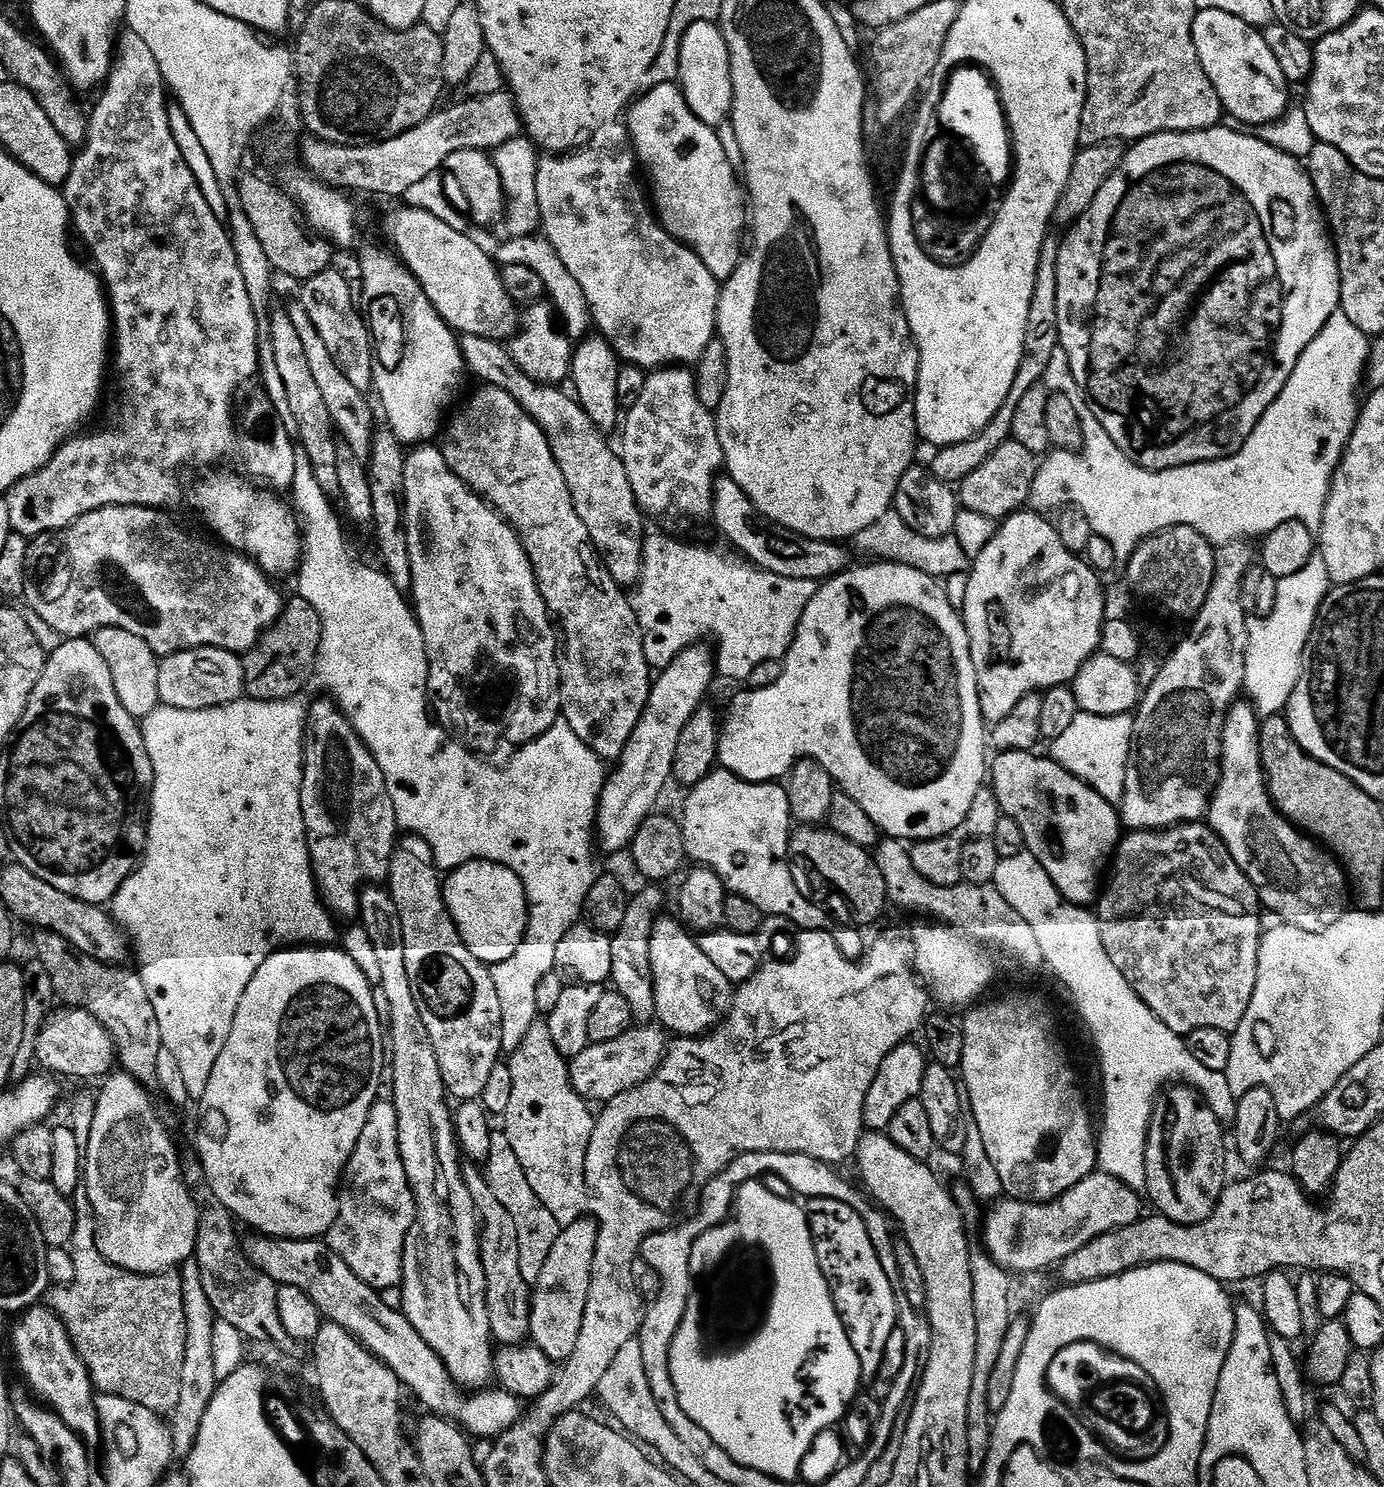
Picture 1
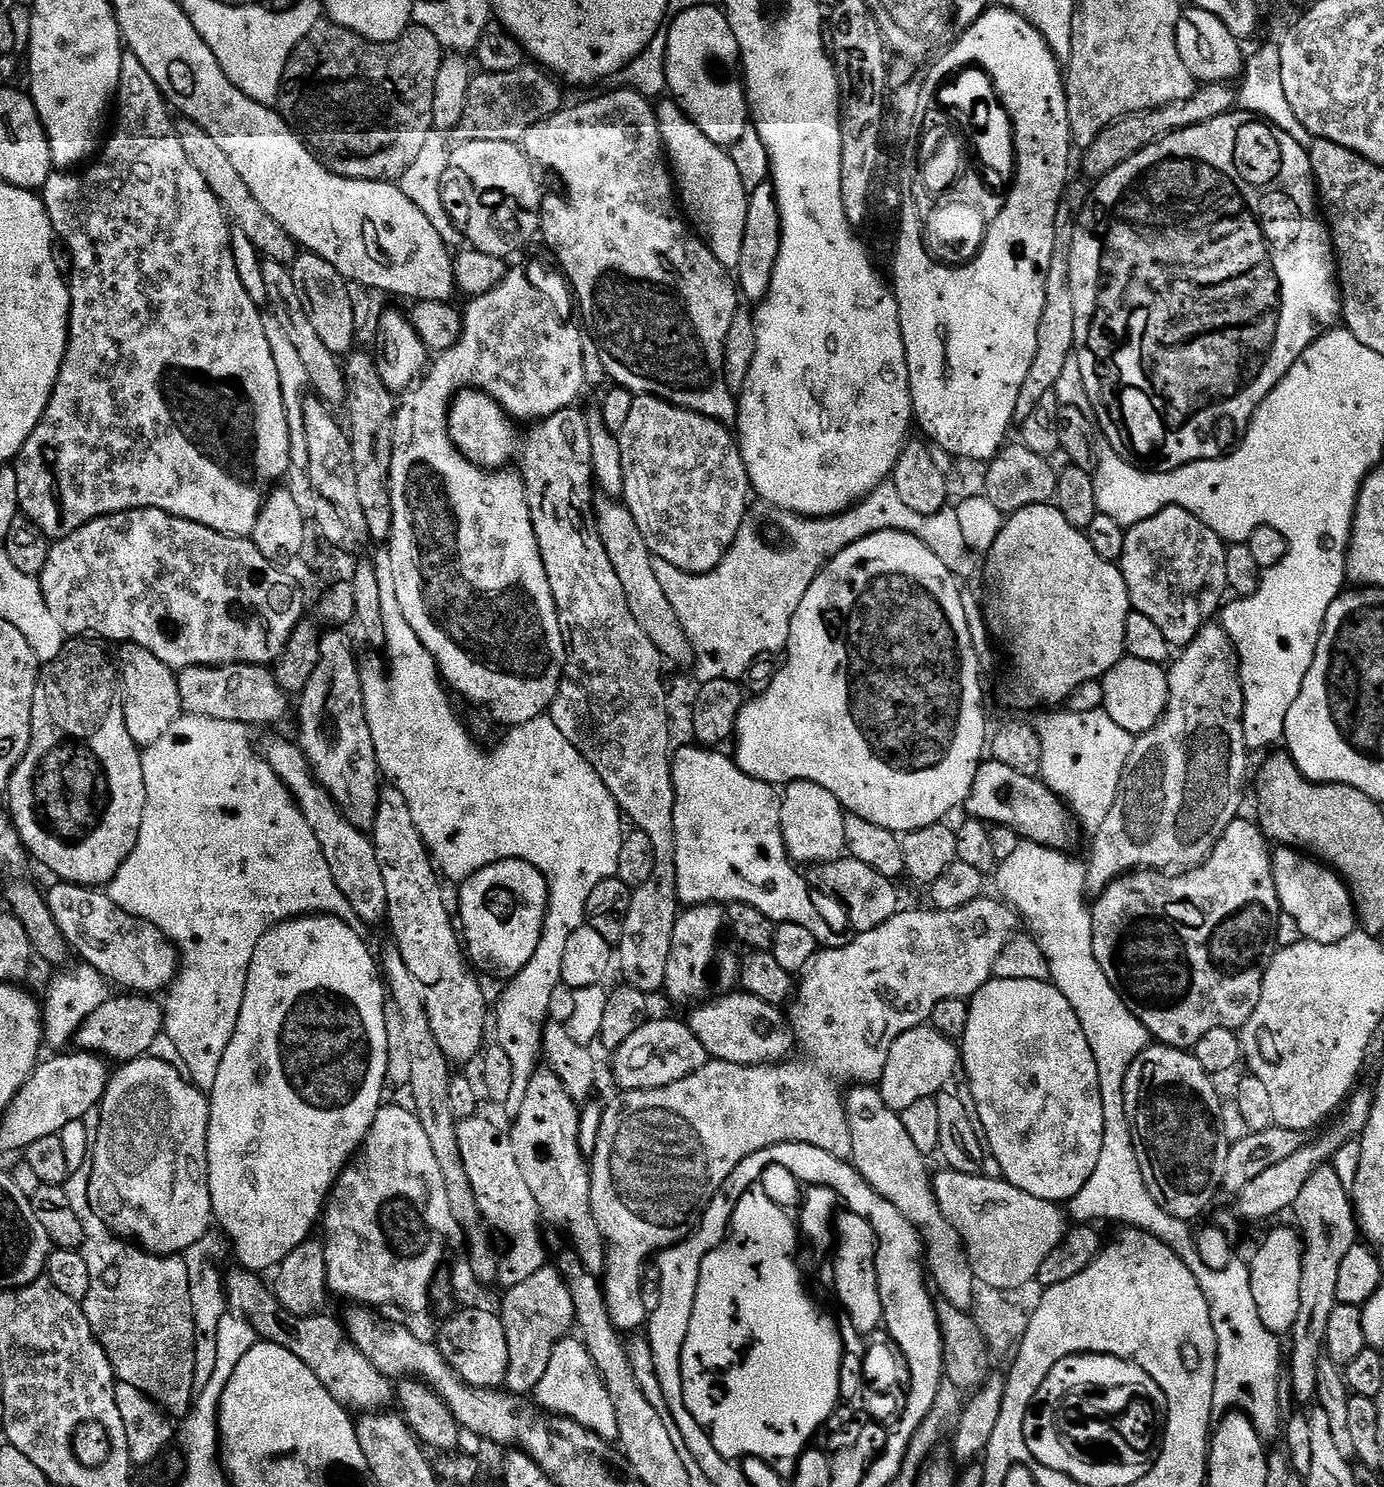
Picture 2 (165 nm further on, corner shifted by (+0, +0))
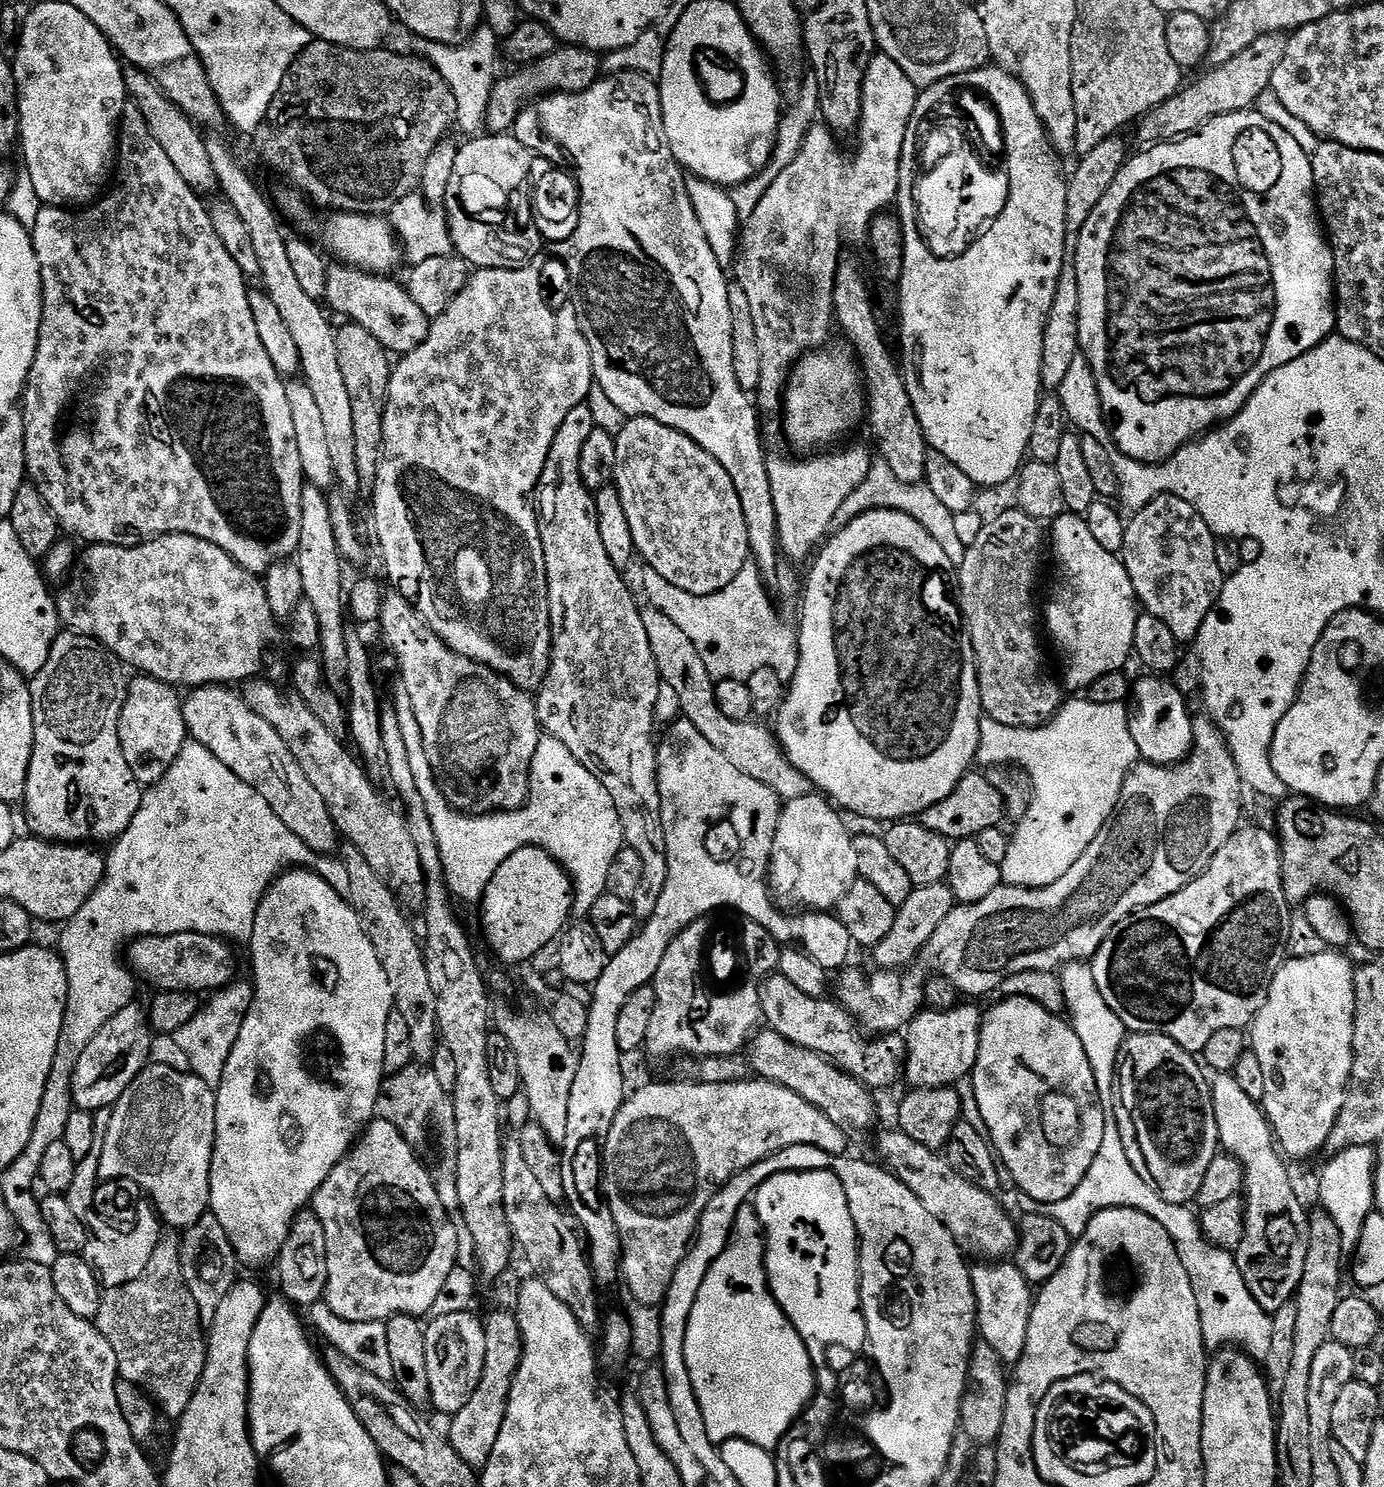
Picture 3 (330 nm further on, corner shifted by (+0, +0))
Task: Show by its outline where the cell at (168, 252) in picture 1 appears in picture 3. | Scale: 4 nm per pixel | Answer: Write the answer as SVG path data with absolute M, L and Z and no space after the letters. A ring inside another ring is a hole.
M135 106L125 107L118 128L118 167L111 188L107 195L83 210L44 206L30 229L42 274L44 313L32 374L22 397L28 476L38 485L69 537L81 536L92 544L115 544L121 538L190 534L226 550L226 554L248 572L267 574L276 565L291 561L303 545L302 494L306 479L287 398L289 385L274 362L270 362L262 338L258 338L258 326L254 324L248 297L250 285L244 281L246 273L230 258L230 250L226 250L222 238L218 238L211 211L206 204L204 208L200 201L203 199L188 185L186 178L174 170L174 162L170 162L166 150L158 146Z

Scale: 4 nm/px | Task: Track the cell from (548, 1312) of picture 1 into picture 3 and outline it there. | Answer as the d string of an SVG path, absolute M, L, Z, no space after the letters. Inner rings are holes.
M511 1311L494 1313L486 1320L484 1333L486 1366L482 1366L482 1382L478 1382L478 1390L470 1394L470 1402L466 1402L466 1406L462 1406L462 1410L451 1417L449 1424L452 1425L446 1431L446 1439L452 1444L458 1458L477 1470L483 1469L487 1464L494 1450L494 1442L498 1442L502 1418L506 1416L510 1386L522 1355L520 1327Z

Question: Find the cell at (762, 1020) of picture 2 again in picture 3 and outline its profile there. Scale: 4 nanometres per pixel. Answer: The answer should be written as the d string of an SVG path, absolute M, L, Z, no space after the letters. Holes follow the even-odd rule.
M771 1030L755 1033L746 1056L751 1061L752 1071L757 1077L781 1084L783 1088L794 1090L806 1102L810 1102L820 1112L824 1112L842 1129L851 1133L852 1128L868 1128L876 1120L876 1100L871 1091L843 1072L837 1064L832 1064L826 1056L819 1056L802 1046L794 1046L782 1034Z

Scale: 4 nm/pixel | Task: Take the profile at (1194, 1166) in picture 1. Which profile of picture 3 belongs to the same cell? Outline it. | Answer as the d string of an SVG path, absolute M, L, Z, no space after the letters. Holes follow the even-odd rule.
M1133 1032L1124 1041L1118 1065L1118 1119L1127 1137L1128 1155L1136 1158L1140 1152L1147 1179L1159 1190L1160 1197L1171 1204L1188 1206L1195 1201L1198 1190L1202 1190L1202 1181L1206 1179L1206 1170L1210 1170L1210 1162L1214 1162L1221 1151L1212 1085L1203 1071L1201 1061L1193 1053L1157 1032Z

